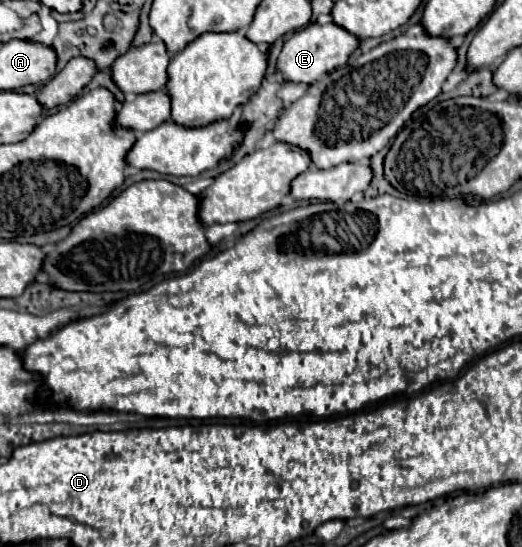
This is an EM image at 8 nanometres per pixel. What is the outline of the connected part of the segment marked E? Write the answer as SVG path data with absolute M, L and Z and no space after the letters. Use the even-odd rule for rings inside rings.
M309 23L305 29L299 29L293 33L285 43L277 57L277 71L281 73L285 83L315 83L325 73L331 73L337 67L343 67L347 63L347 57L359 47L359 39L353 37L343 27L337 27L335 23L327 25L315 25Z

